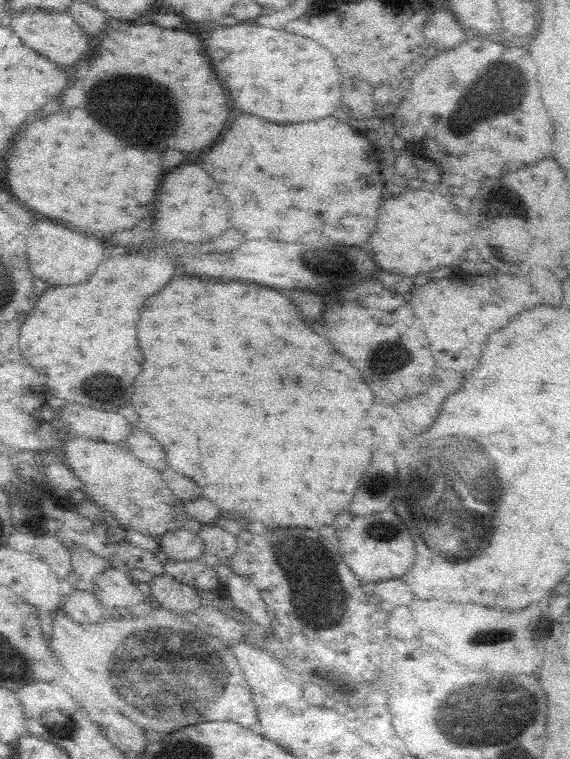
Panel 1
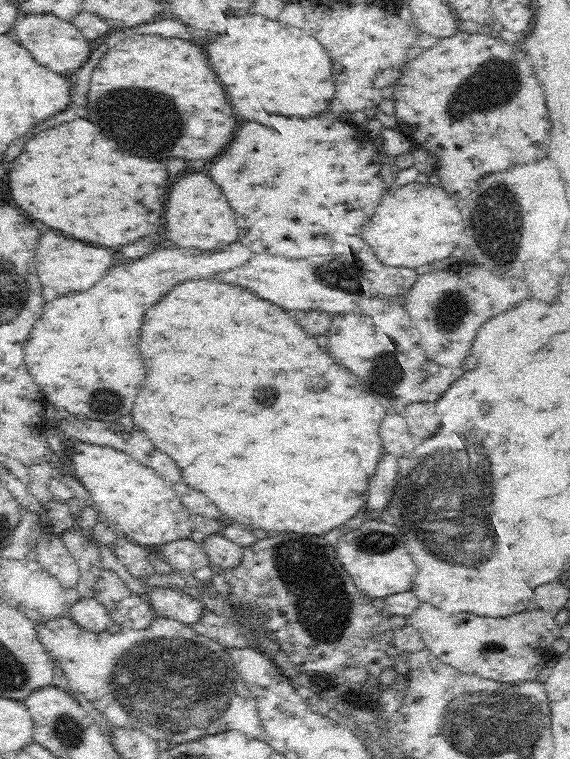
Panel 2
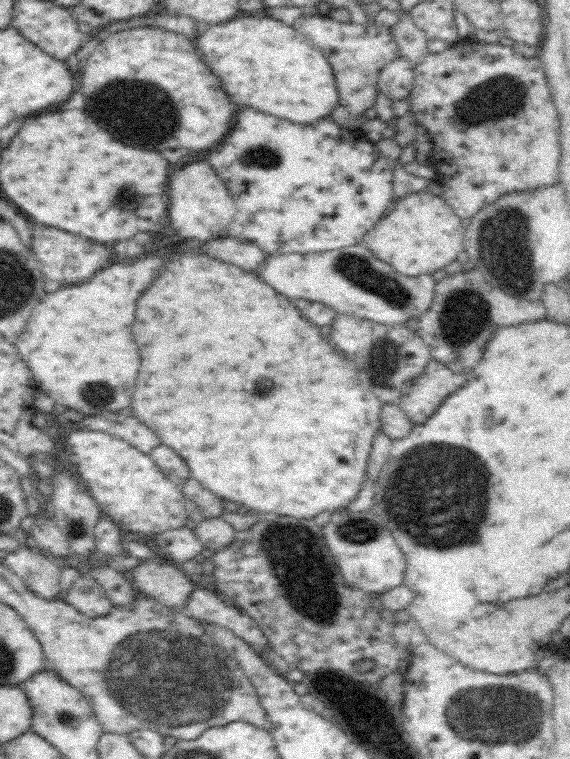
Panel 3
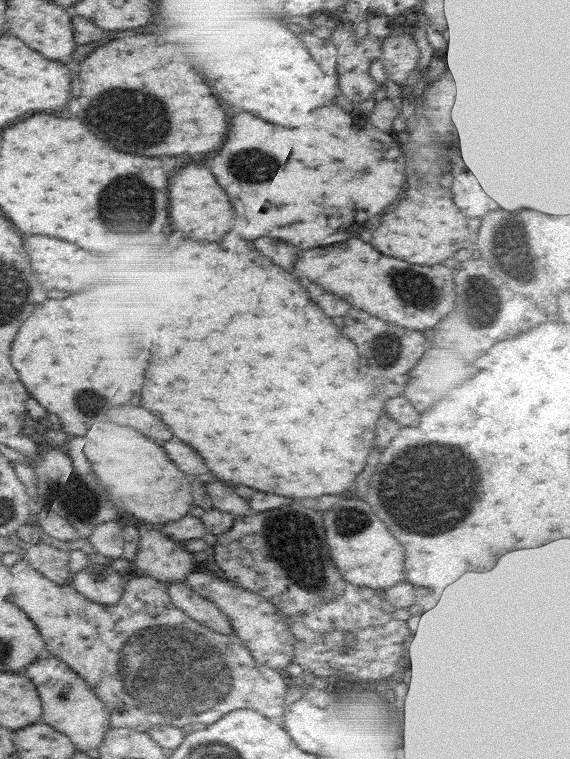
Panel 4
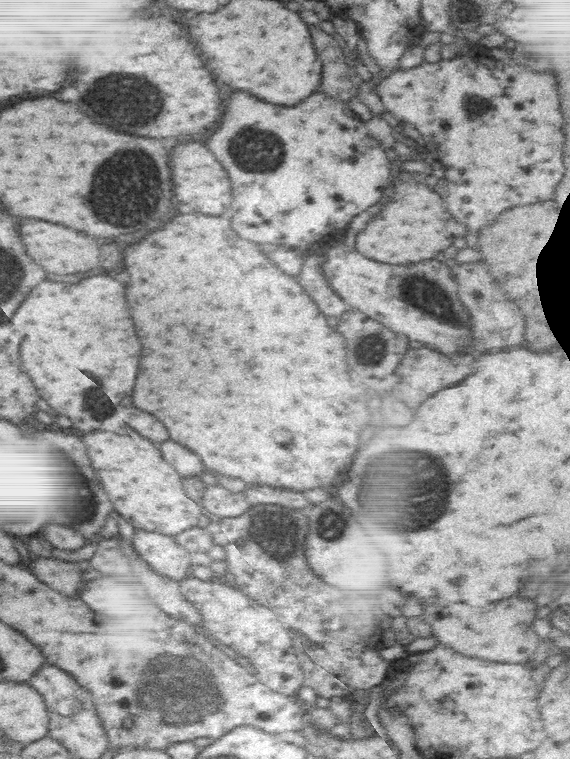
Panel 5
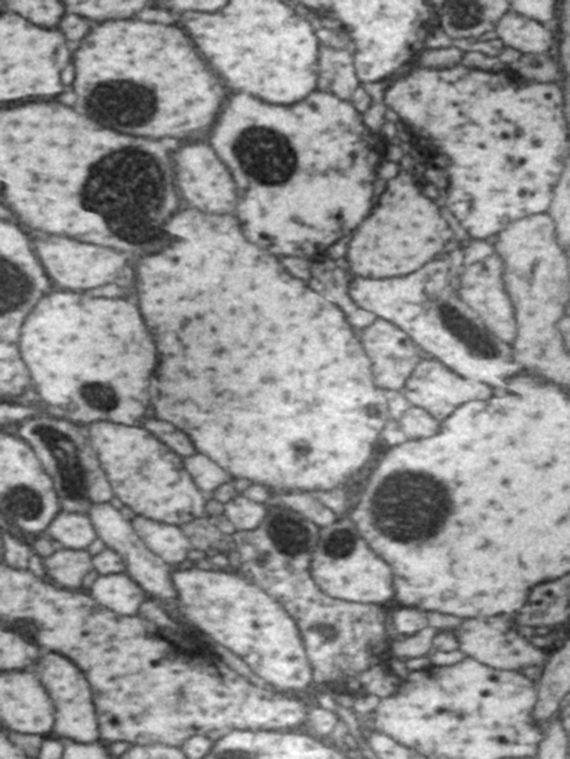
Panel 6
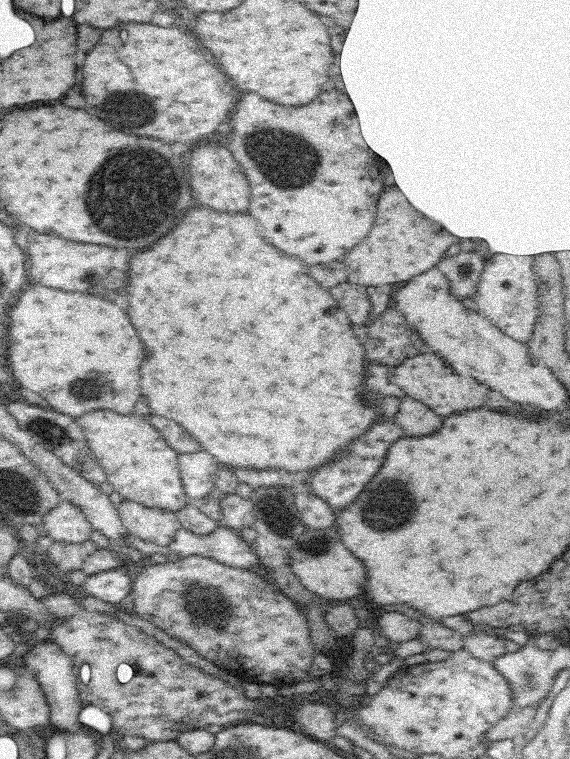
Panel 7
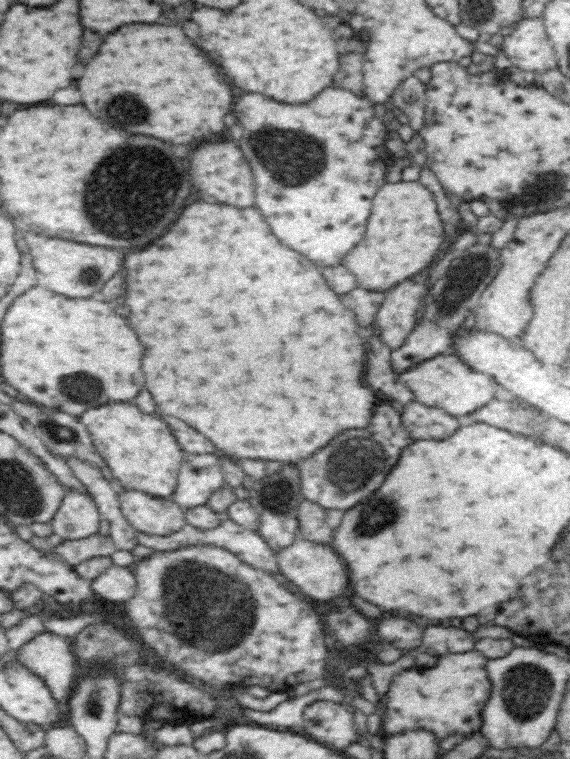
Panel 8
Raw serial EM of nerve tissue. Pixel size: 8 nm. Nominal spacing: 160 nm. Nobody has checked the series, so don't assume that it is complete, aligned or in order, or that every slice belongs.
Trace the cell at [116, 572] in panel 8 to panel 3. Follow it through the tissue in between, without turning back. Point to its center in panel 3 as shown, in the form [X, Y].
[86, 596]

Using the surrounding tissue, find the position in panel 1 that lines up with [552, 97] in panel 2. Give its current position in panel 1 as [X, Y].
[557, 106]

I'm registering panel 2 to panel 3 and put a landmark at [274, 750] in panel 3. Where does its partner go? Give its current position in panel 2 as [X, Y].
[279, 758]

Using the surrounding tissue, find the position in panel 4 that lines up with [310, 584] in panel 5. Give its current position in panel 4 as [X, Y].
[323, 584]

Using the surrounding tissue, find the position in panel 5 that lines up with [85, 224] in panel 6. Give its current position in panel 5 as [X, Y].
[67, 212]

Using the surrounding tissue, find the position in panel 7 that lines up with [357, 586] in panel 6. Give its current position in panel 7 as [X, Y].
[347, 582]

